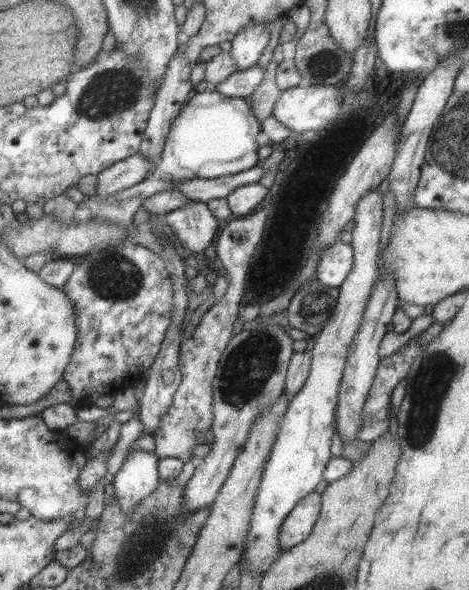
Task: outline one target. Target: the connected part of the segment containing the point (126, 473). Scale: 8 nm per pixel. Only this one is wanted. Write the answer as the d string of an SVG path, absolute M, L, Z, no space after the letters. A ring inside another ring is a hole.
M154 452L127 453L112 481L113 495L122 512L132 510L155 490L160 482L157 465L158 458Z

